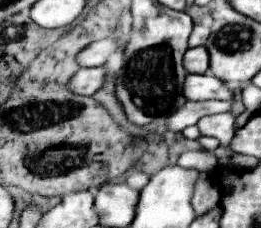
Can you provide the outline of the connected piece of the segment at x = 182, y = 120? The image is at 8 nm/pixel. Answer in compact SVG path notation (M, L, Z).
M187 101L183 107L179 107L175 113L167 117L167 127L179 133L189 125L197 125L201 117L229 111L229 107L231 107L229 101Z

